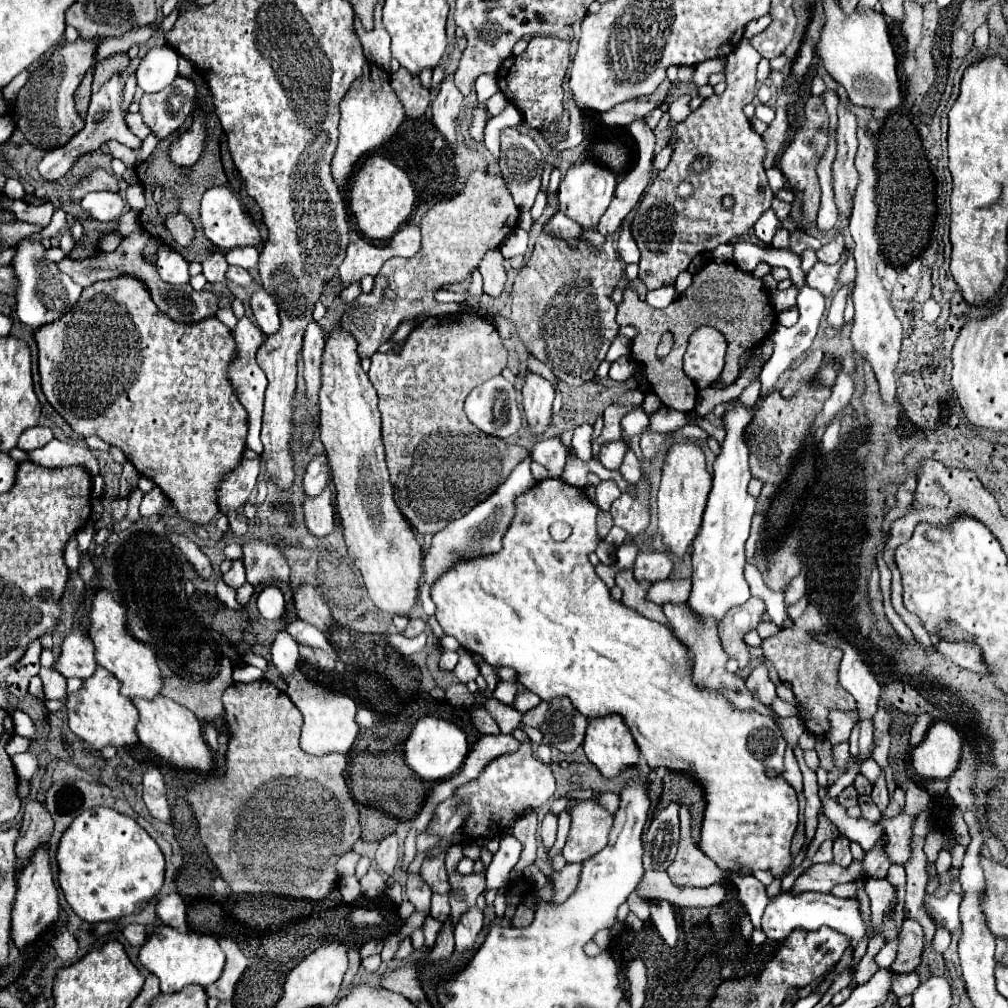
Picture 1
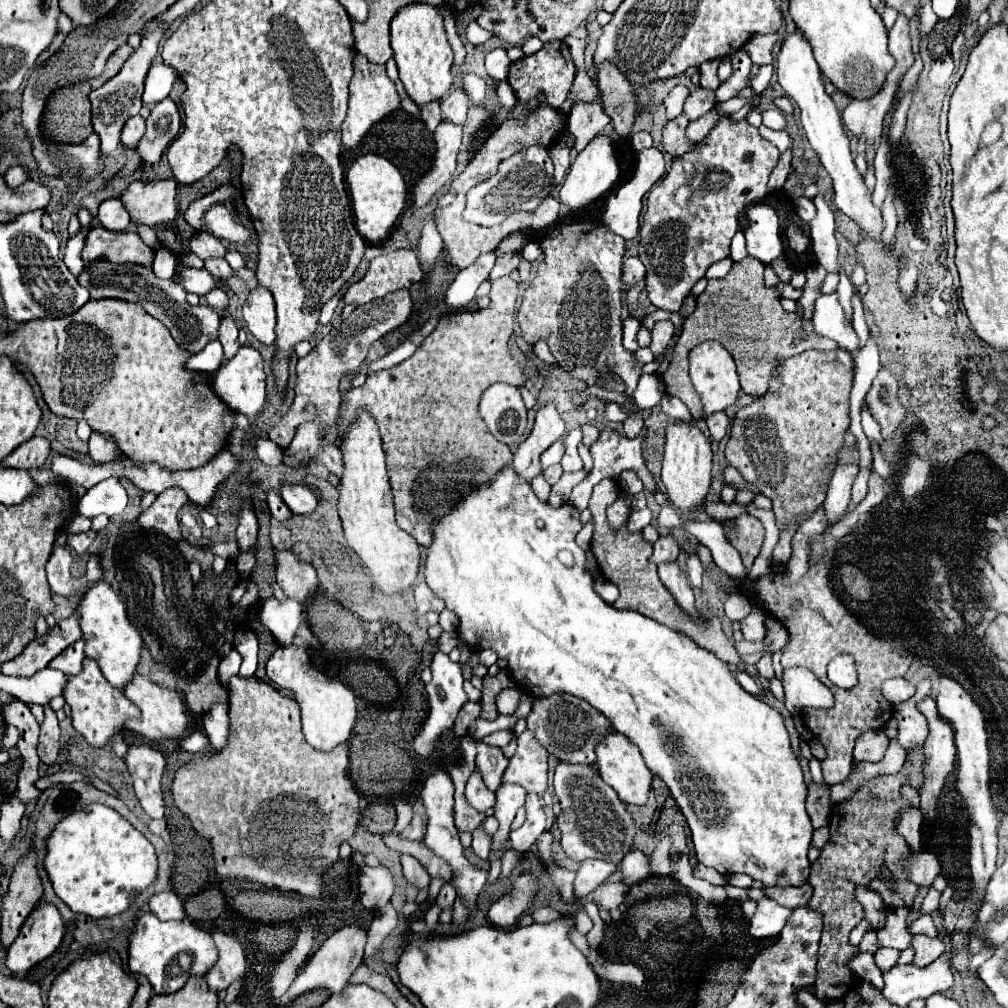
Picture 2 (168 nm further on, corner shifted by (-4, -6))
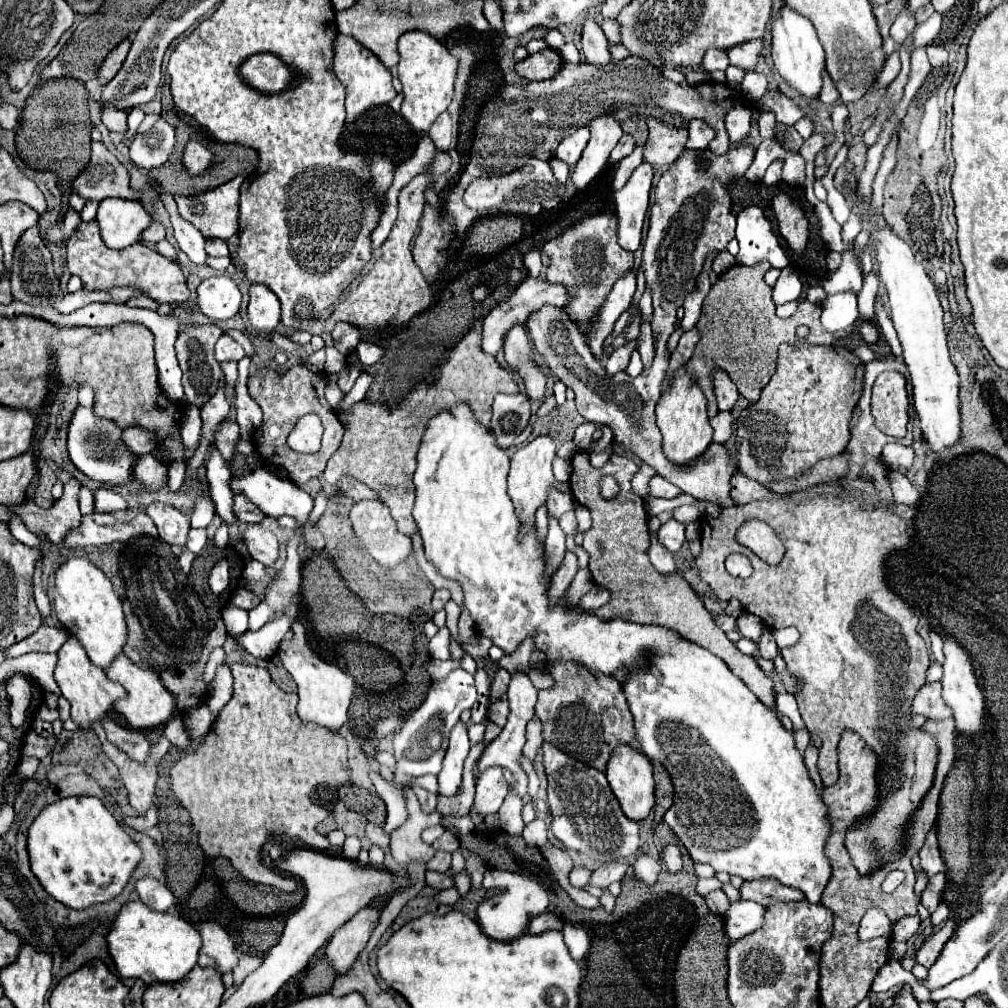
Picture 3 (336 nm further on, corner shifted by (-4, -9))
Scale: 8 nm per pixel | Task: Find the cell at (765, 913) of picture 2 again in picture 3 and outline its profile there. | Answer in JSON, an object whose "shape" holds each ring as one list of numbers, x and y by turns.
{"shape":[[734,902,724,914,724,930,730,940,738,940,762,928,766,908,754,902]]}

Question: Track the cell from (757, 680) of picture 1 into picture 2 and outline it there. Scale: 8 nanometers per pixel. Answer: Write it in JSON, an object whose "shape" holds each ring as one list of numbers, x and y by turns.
{"shape":[[764,655,764,657,756,663,756,667,758,667,758,671,760,671,760,675,762,675,762,677,766,677,766,679,772,679,772,677,774,677,772,655]]}

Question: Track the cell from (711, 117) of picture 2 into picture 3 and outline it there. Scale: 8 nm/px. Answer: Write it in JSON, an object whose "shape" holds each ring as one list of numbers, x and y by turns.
{"shape":[[738,104,726,112,726,130,730,136,732,144,744,142,750,132,750,120,752,120,752,110,750,104]]}

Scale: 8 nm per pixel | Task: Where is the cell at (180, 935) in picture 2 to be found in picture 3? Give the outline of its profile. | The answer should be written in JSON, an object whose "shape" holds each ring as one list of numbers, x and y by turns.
{"shape":[[128,902,114,920,114,928,108,934,108,948,122,978,138,978,146,984,178,982,196,964,202,940,198,930,186,920,168,912,154,912,144,902]]}

